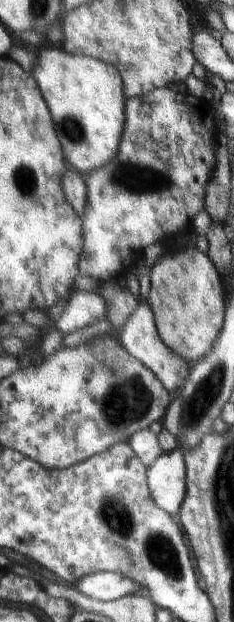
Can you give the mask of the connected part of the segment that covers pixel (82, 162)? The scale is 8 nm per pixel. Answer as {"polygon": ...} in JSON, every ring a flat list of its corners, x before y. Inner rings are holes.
{"polygon":[[61,46,42,50,32,76,48,105,65,160,79,173,88,174,102,165,112,164,125,121,123,82,118,70,90,56,66,52]]}

